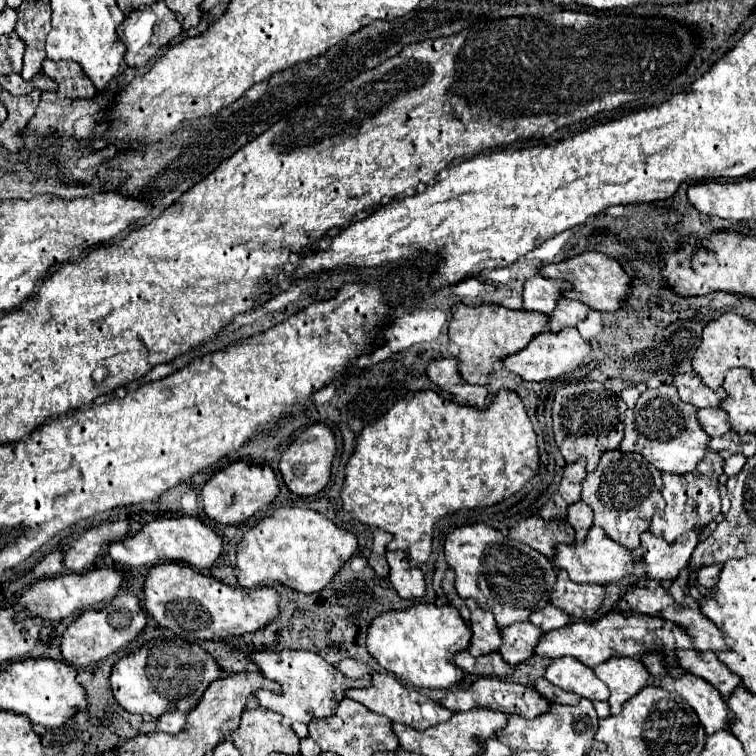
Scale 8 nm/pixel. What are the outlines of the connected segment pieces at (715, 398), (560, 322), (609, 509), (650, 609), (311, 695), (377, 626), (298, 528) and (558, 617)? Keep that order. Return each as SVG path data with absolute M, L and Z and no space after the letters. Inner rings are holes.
M687 372L675 378L673 382L679 390L679 396L683 402L689 402L697 408L709 408L709 406L719 406L719 400L723 400L723 396L727 396L727 392L723 392L723 388L711 390L703 384L703 380L699 380L699 376L695 376L695 372Z
M561 298L557 308L549 316L549 330L559 332L563 328L573 328L579 322L583 322L587 318L587 314L589 314L589 308L585 304Z
M611 450L605 452L599 460L599 466L595 472L587 476L581 490L581 500L591 506L595 512L595 524L599 524L607 536L611 536L615 542L623 544L629 550L635 550L641 546L639 536L649 530L651 516L657 510L665 508L665 500L661 496L661 472L649 464L639 454L623 452L623 450Z
M643 586L643 588L633 588L633 590L625 592L617 604L617 610L623 610L623 612L633 610L633 612L641 612L647 616L657 616L671 602L673 602L673 598L665 588L651 590L651 588Z
M281 650L281 652L255 652L251 660L259 666L259 672L269 680L281 684L283 692L273 694L269 690L257 690L255 696L259 704L267 710L275 710L283 716L283 724L291 726L295 722L311 724L335 714L337 704L345 698L343 692L347 688L365 688L365 680L353 680L343 676L333 664L323 660L321 656L305 650Z
M417 604L407 610L389 612L371 622L367 632L369 654L403 684L417 688L449 690L465 680L463 670L453 662L455 654L469 650L471 628L461 620L459 612L447 604Z
M277 508L269 518L249 528L237 546L237 580L243 588L281 582L297 592L313 594L325 588L343 564L357 552L357 536L337 528L323 514L309 508Z
M547 604L543 610L531 614L529 622L539 626L543 632L549 632L549 630L557 630L557 628L567 626L571 622L571 618L561 608L555 608L553 604Z

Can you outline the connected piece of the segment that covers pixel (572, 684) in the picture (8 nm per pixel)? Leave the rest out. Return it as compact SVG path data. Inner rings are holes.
M569 656L553 660L547 666L545 678L551 684L563 688L565 692L575 692L581 698L589 700L609 698L609 688L595 676L595 672L585 664L579 664L579 660L571 660Z

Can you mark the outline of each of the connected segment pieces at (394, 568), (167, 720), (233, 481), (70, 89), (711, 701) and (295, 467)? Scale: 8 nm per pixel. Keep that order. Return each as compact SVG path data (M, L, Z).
M387 552L387 562L391 566L389 580L401 598L417 600L425 594L425 574L407 564L405 552Z
M165 712L161 718L159 718L159 728L161 732L167 732L167 734L177 734L183 730L185 726L185 720L187 716L183 712Z
M233 462L227 468L219 470L205 486L203 486L203 508L209 518L221 524L239 524L251 518L261 508L269 506L279 494L279 482L271 466L263 464L247 464Z
M45 60L43 62L43 74L47 78L51 78L53 82L57 82L57 98L53 98L55 102L59 100L93 100L97 96L97 90L93 86L93 82L85 76L85 72L81 70L81 66L77 62L51 62Z
M683 676L683 678L663 678L661 684L665 690L679 692L689 706L697 712L701 724L705 726L707 736L715 734L717 730L725 730L731 724L731 708L727 708L725 696L715 692L707 680L699 680L699 676Z
M315 424L307 428L291 446L289 450L281 456L279 470L283 474L283 480L287 488L297 494L297 496L315 496L319 494L331 480L331 464L337 454L337 440L335 434L331 432L329 426L325 424Z

